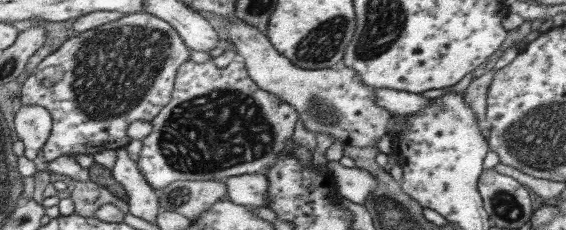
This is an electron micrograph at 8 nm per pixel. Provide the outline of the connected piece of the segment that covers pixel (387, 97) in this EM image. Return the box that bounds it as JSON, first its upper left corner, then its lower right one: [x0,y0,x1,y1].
[372,87,429,114]

